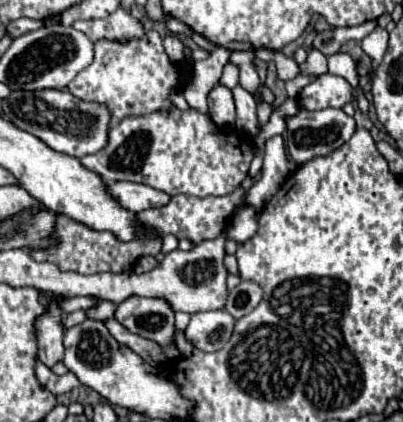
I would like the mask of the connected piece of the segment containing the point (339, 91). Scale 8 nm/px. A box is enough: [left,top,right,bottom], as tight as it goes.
[298,73,354,111]

